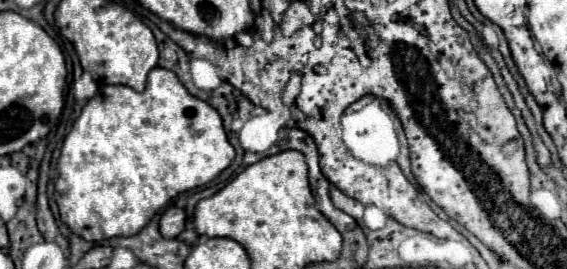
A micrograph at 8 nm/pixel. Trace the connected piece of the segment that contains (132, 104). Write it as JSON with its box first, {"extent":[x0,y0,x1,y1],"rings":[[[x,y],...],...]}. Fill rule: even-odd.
{"extent":[54,67,234,241],"rings":[[[154,67],[142,93],[126,85],[104,85],[84,105],[60,151],[54,191],[60,219],[86,241],[132,237],[178,193],[216,179],[232,163],[234,155],[220,113],[206,101],[190,95],[170,69]]]}

